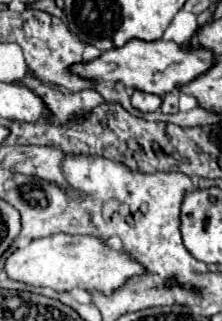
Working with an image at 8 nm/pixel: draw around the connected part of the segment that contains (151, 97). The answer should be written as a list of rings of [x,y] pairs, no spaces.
[[[134,90],[132,94],[132,106],[140,112],[156,112],[160,108],[162,98],[156,94],[144,94],[142,90]]]

